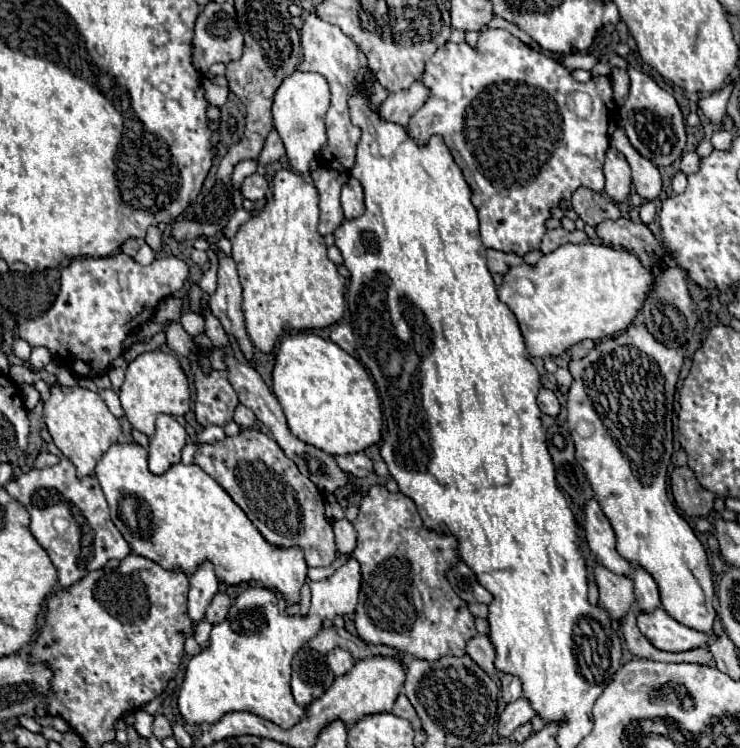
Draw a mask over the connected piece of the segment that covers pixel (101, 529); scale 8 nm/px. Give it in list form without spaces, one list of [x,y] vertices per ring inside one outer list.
[[[61,457],[57,465],[47,469],[31,469],[29,473],[9,481],[5,489],[29,511],[31,533],[49,553],[61,587],[71,587],[89,571],[103,568],[109,559],[123,559],[131,553],[123,535],[109,517],[109,507],[101,485],[95,477],[77,479],[75,467],[69,459]]]

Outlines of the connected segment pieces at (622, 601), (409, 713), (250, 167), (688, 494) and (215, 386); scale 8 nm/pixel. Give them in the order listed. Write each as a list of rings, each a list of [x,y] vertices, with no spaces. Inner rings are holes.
[[[595,567],[595,581],[599,587],[599,603],[613,615],[613,619],[621,619],[627,615],[633,597],[633,579],[629,575],[615,575],[607,567]]]
[[[403,693],[397,697],[395,707],[393,707],[391,713],[397,715],[397,717],[403,717],[403,719],[407,719],[407,721],[411,721],[411,725],[413,725],[415,731],[421,729],[421,721],[419,721],[419,717],[417,717],[417,711],[413,709],[413,705],[409,703],[409,699],[407,699]]]
[[[249,159],[249,161],[241,161],[237,167],[235,167],[235,171],[233,171],[233,175],[231,175],[231,179],[233,179],[233,185],[241,185],[243,183],[243,179],[245,177],[249,177],[249,175],[253,175],[257,171],[257,161],[255,159]]]
[[[675,467],[671,473],[671,493],[677,507],[689,517],[705,517],[713,511],[715,493],[701,487],[695,473],[685,467]]]
[[[191,363],[195,373],[195,417],[201,425],[225,425],[231,417],[239,399],[227,381],[227,371],[213,371],[205,377],[195,363]]]

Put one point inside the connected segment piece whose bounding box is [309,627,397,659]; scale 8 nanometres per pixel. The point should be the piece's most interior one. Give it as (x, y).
(328, 638)

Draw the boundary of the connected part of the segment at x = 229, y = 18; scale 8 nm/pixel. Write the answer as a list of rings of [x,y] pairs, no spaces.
[[[207,3],[205,9],[199,13],[195,25],[195,39],[193,39],[193,65],[197,71],[205,73],[213,63],[229,63],[237,61],[243,55],[243,33],[237,25],[235,7],[231,3]]]

